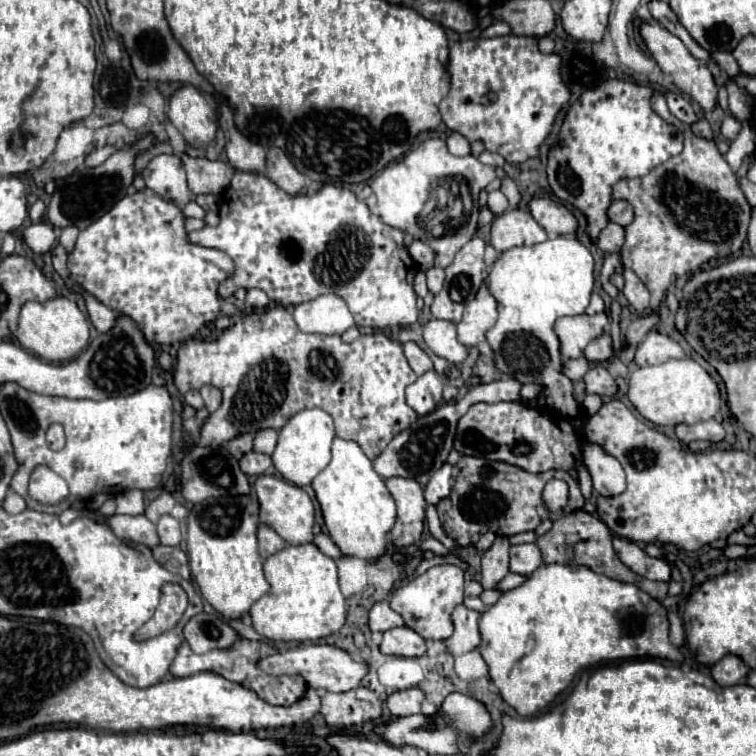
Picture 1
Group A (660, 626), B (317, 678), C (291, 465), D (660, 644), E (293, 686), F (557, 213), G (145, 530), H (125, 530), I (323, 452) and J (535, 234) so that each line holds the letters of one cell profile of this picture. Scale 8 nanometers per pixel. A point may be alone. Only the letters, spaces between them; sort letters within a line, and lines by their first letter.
A D
B
C I
E
F
G H
J

